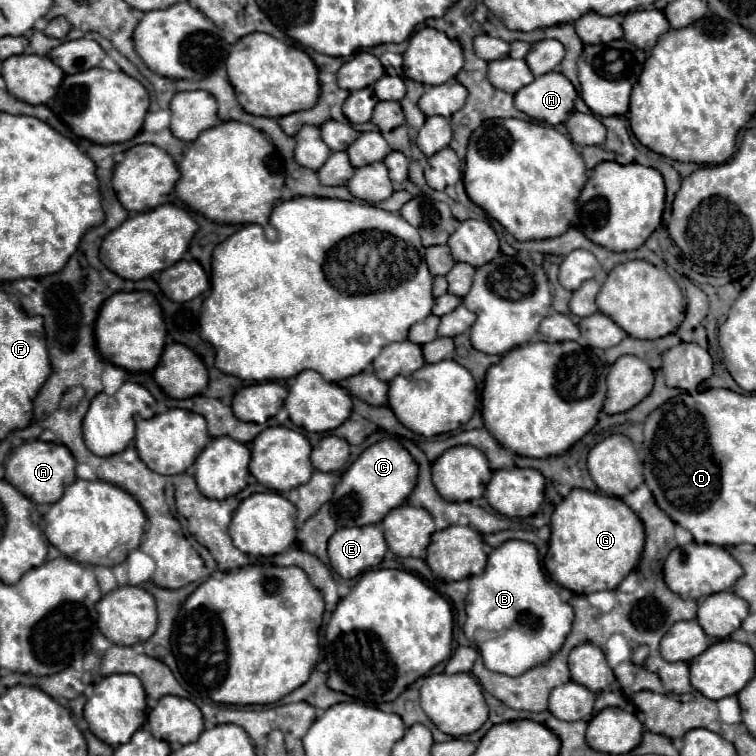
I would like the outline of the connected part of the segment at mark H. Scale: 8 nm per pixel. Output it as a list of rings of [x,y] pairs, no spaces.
[[[547,72],[515,94],[515,108],[555,126],[569,118],[575,98],[573,84],[561,72]]]

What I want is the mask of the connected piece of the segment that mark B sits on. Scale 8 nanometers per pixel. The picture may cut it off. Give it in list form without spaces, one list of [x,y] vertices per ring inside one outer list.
[[[523,540],[503,542],[489,554],[485,572],[481,576],[471,576],[469,582],[471,590],[465,600],[467,620],[463,632],[469,642],[477,644],[485,668],[489,668],[491,672],[501,672],[505,676],[521,676],[521,672],[529,672],[529,668],[545,664],[545,660],[549,660],[553,652],[561,650],[565,636],[571,632],[573,608],[565,600],[561,600],[557,588],[547,580],[535,544]]]

